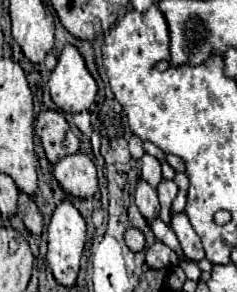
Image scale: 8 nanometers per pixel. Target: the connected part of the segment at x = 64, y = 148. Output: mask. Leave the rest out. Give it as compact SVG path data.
M56 110L40 112L34 126L38 138L42 140L42 146L46 150L46 158L50 164L56 164L64 156L78 152L78 138L70 130L70 124L66 122L64 114Z

